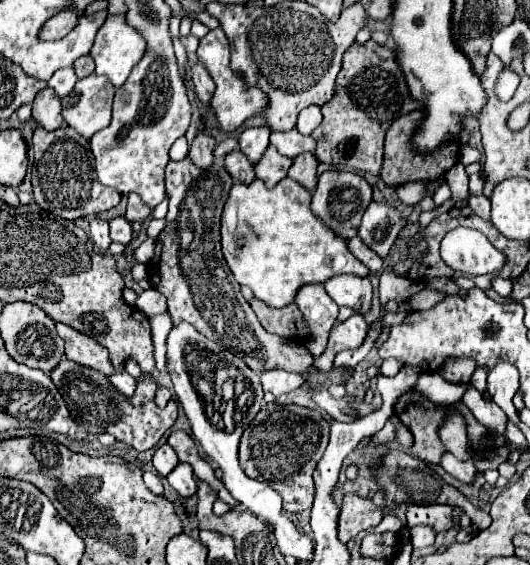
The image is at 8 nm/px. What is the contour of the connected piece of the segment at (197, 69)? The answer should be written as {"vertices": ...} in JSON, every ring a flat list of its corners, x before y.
{"vertices":[[197,61,191,71,193,71,191,79,193,79,193,83,195,83,195,93,197,93,197,97,199,97,205,105,209,105,209,101,211,101,211,97,213,97,213,91,215,91,215,83,213,83,209,71,205,69,205,65,203,65,201,61]]}

